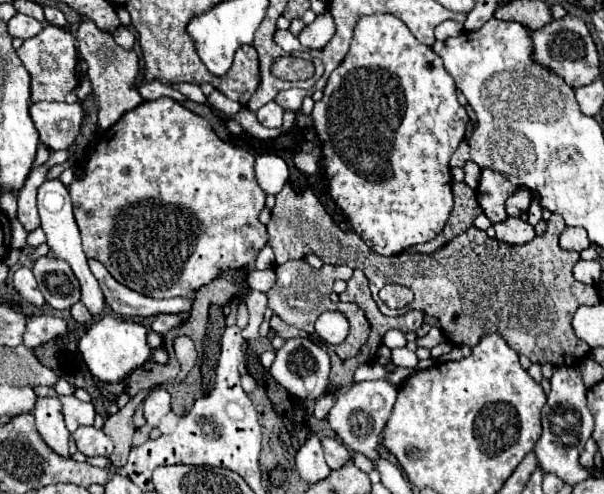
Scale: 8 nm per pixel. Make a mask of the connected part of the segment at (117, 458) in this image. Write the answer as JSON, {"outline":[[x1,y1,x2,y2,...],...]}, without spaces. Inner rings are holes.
{"outline":[[142,390,140,393,136,393,116,415,110,415,102,427,104,433,114,441,114,453,110,455,110,463,118,469,126,465,128,453,132,449,132,435,134,435,132,417,134,417,134,411,149,392,149,390]]}

